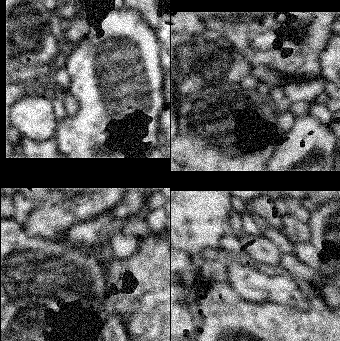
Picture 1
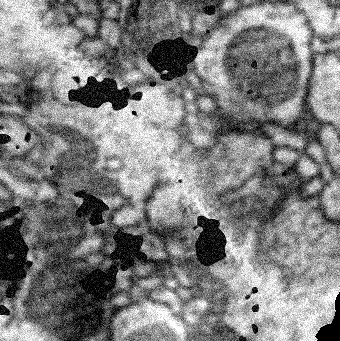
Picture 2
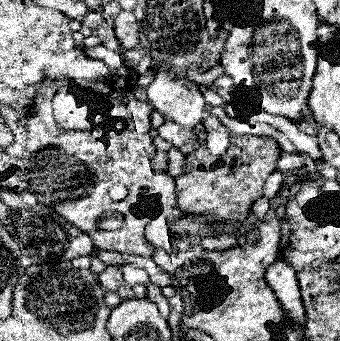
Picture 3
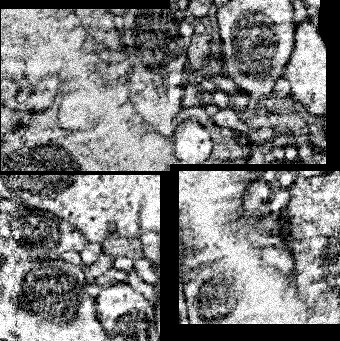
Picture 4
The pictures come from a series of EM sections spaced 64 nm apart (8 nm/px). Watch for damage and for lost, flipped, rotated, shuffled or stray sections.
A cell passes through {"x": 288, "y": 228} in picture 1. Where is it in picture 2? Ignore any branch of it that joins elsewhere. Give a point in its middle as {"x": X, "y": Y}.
{"x": 110, "y": 9}

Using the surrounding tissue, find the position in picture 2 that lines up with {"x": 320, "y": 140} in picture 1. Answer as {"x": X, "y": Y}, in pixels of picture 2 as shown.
{"x": 167, "y": 325}

